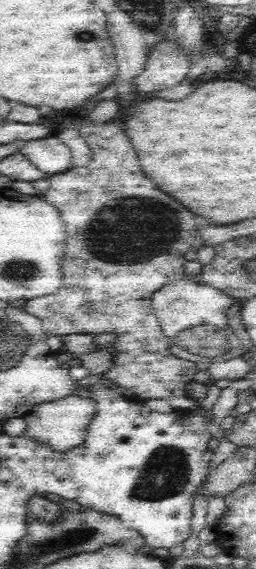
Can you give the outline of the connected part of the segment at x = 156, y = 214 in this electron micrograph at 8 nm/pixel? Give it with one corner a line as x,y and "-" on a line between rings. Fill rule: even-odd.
82,112
76,115
76,126
80,127
80,134
91,148
90,162
85,167
71,167
66,172
55,174
49,179
49,188
43,191
44,200
60,211
66,227
62,286
51,295
26,300
23,311
42,322
47,336
116,333
118,339
113,344
113,368
102,377
116,386
130,389
136,399
165,399
173,408
193,410
200,405
188,396
186,387
194,383
194,375
198,371
196,363
171,355
168,351
170,342
162,333
151,303
153,294
161,287
185,277
184,255
197,241
195,215
173,197
163,195
161,189
157,189
155,183
141,173
137,152
120,120
92,123

